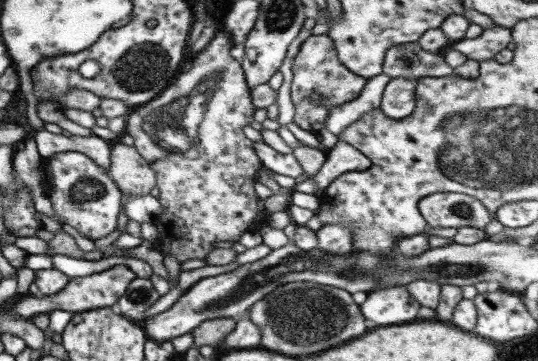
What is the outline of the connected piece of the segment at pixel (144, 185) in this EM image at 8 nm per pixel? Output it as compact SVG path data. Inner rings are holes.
M119 139L111 143L110 167L108 174L122 191L122 195L149 195L157 185L156 173L150 163L137 151L135 146L123 144Z

